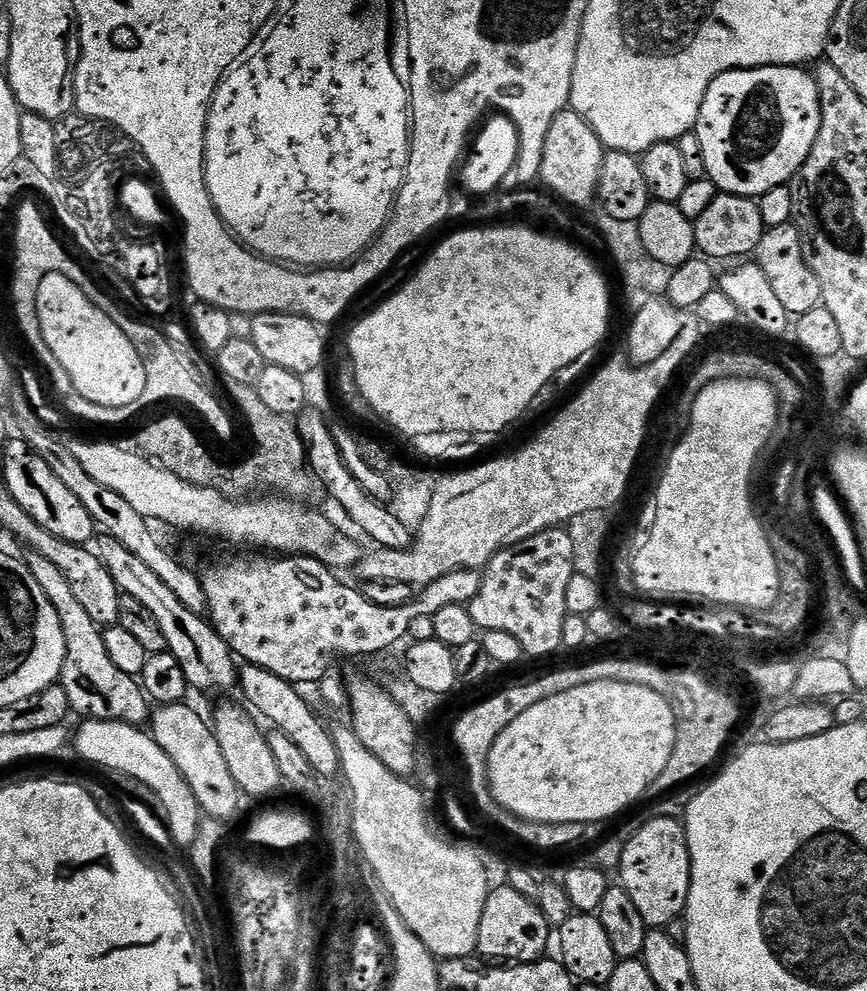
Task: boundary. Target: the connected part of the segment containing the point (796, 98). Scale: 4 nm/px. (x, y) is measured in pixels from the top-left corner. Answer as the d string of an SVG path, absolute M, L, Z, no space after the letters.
M775 64L769 68L736 68L732 72L714 78L714 82L710 82L710 90L706 90L706 98L702 98L702 110L696 119L694 131L698 142L702 142L702 158L706 158L707 179L712 180L720 192L729 192L735 196L759 198L778 186L788 184L800 173L801 166L806 162L806 158L810 158L810 154L814 150L814 142L818 138L818 130L821 126L822 110L820 109L820 95L818 94L815 75L800 66Z

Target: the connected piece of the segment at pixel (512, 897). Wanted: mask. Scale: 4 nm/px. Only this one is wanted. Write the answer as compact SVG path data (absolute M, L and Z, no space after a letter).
M501 886L493 887L482 910L482 922L478 926L476 952L489 956L492 962L534 964L545 955L548 948L550 925L535 900L528 900L518 890Z

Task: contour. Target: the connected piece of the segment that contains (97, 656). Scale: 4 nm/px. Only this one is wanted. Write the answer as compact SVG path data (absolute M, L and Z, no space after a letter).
M35 554L29 557L26 563L30 574L34 574L38 586L42 586L42 591L46 593L46 598L50 598L50 606L58 610L58 622L62 622L66 654L58 683L66 690L66 698L70 698L72 712L80 715L80 718L90 720L113 720L123 724L147 725L150 720L150 701L144 695L139 679L130 674L122 674L122 670L114 666L110 653L106 651L102 628L90 618L89 611L79 604L62 570L58 570L58 566L54 566L54 562L50 562L47 558Z

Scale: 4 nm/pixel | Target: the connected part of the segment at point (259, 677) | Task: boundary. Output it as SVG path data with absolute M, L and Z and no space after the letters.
M244 664L238 672L238 688L244 691L244 696L248 699L247 707L253 713L261 712L273 729L281 731L290 738L291 742L302 750L302 754L318 774L326 777L341 775L340 755L334 746L329 725L327 723L324 725L316 717L318 712L315 707L303 701L303 694L297 685L278 678L278 674L270 674L270 670L262 670L253 664Z

